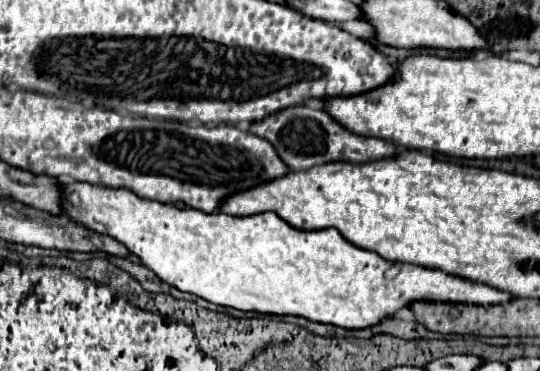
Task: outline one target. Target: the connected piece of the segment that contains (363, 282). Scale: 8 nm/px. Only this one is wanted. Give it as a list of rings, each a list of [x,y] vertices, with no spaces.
[[[89,183],[65,185],[65,189],[83,197],[85,213],[75,215],[69,209],[73,219],[79,217],[81,223],[93,227],[93,231],[125,243],[161,281],[223,307],[269,315],[295,315],[343,329],[365,329],[391,319],[397,311],[415,301],[497,305],[513,299],[513,295],[495,287],[421,265],[401,265],[399,277],[389,281],[383,273],[391,263],[377,253],[351,245],[337,229],[291,229],[275,213],[251,217],[209,215],[197,209],[177,209],[143,199],[129,189]]]

